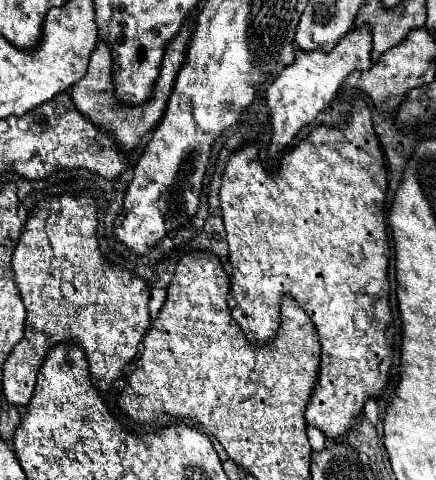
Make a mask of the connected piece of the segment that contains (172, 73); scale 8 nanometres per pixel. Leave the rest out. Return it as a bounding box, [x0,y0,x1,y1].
[70,21,192,153]

